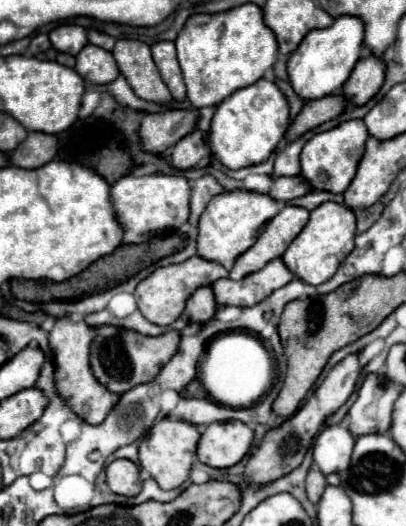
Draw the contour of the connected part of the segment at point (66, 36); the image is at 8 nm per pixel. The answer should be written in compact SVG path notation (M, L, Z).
M62 24L50 32L50 42L56 50L76 56L88 44L88 38L86 38L86 30L82 26Z

